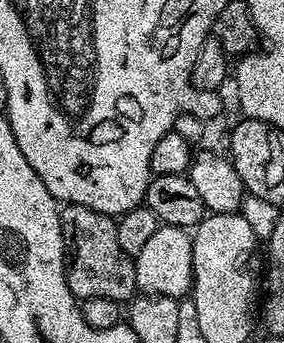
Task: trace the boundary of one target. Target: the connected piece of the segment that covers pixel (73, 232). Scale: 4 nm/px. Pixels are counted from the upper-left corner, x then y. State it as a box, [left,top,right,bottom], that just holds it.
[60,203,136,304]

